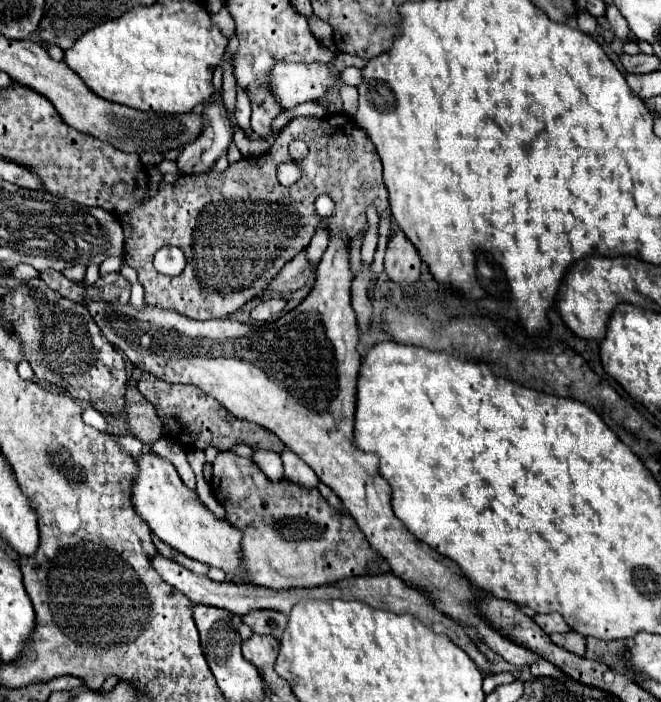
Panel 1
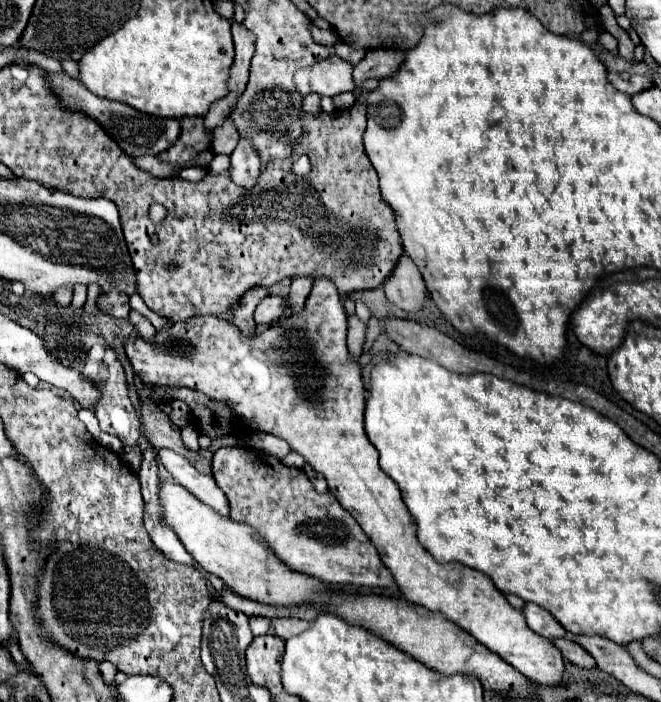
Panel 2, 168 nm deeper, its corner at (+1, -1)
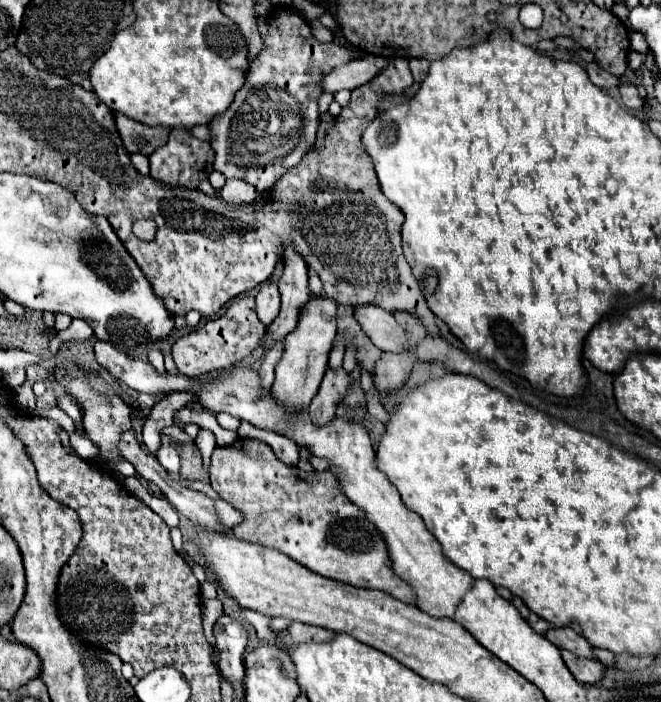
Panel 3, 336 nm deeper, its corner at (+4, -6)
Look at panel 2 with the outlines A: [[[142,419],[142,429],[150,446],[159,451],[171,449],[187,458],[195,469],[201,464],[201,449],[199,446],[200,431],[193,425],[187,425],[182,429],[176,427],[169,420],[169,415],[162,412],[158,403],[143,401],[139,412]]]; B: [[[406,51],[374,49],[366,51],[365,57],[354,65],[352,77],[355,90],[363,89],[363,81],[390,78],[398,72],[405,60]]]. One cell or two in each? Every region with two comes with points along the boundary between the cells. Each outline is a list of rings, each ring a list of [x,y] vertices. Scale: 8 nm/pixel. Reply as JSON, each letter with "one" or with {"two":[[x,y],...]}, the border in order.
{"A":{"two":[[181,429],[179,432],[182,442],[190,449],[198,451]]},"B":"one"}

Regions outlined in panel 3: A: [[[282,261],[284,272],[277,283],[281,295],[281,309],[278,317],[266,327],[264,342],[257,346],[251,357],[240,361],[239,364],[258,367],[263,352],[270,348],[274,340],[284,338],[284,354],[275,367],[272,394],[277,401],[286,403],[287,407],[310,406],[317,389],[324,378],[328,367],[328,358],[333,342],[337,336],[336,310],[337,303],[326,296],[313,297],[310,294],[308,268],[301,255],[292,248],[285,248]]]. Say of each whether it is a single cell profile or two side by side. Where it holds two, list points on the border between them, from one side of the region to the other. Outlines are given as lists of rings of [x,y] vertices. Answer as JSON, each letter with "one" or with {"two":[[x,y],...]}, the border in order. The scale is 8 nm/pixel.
{"A":{"two":[[311,296],[299,313],[296,326],[284,338]]}}

